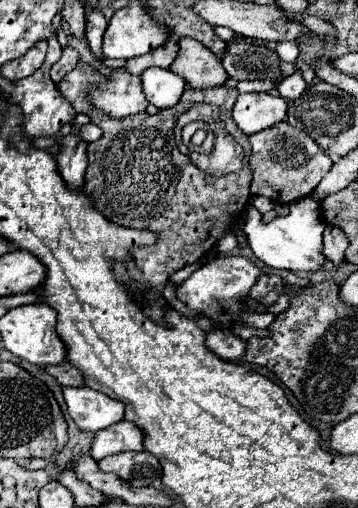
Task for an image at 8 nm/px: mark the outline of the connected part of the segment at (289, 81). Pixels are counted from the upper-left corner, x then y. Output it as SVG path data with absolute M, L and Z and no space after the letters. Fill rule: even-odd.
M297 68L291 76L285 76L285 78L277 84L277 90L279 90L279 94L281 94L285 100L295 100L295 98L299 98L301 92L305 92L305 88L307 88L307 84L305 84L299 68Z

